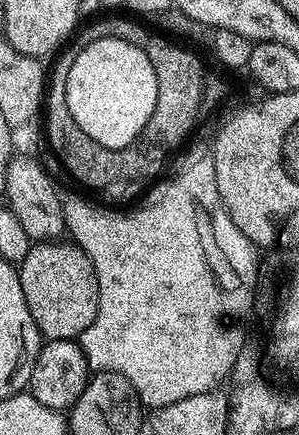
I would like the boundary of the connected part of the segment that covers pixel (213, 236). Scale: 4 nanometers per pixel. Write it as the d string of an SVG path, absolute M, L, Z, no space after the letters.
M195 146L176 164L175 174L169 174L160 177L152 185L156 186L136 206L131 206L128 210L114 210L111 206L90 202L89 199L82 198L79 194L64 193L62 195L66 233L70 241L83 249L85 256L89 256L93 264L93 272L97 276L97 292L99 293L97 316L93 316L93 324L89 324L89 328L85 328L85 332L79 334L78 344L83 349L87 365L92 371L108 370L125 376L125 380L133 384L140 403L152 411L159 410L165 405L183 402L187 398L198 399L200 396L210 395L216 389L214 386L218 382L223 382L226 378L228 381L229 375L236 369L235 361L238 360L239 353L243 350L243 321L246 320L247 313L250 312L251 305L255 302L255 281L259 278L260 251L248 240L245 232L241 232L241 228L233 224L221 200L221 192L217 192L217 168L214 153L208 147L206 150L203 146Z

